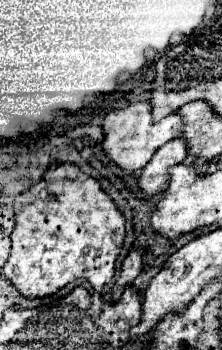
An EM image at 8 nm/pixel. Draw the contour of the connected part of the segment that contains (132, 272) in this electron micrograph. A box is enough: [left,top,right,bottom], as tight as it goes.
[110,250,142,300]

